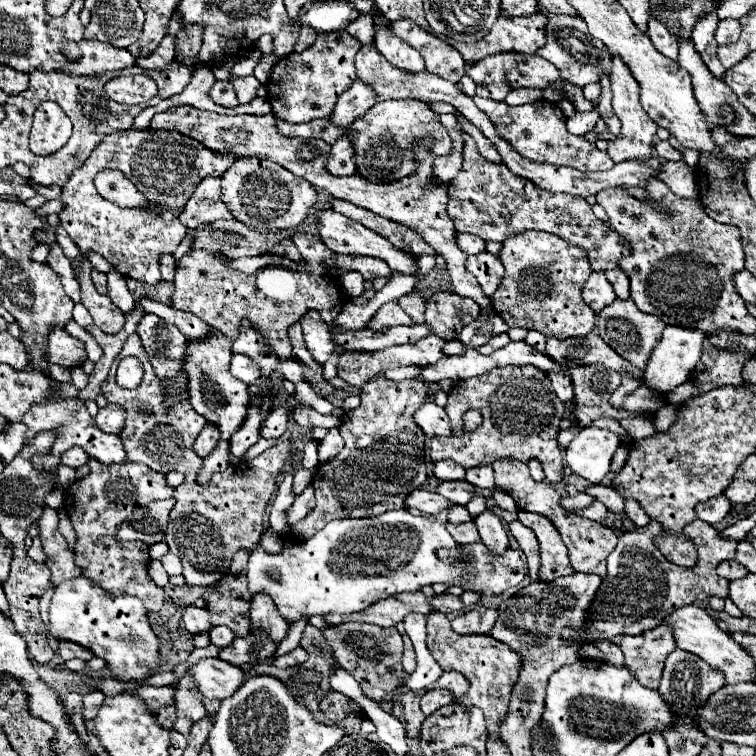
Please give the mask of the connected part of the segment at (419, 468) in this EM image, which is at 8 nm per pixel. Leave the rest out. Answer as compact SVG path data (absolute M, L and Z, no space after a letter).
M378 376L364 384L360 406L344 414L340 432L344 438L342 452L318 466L312 486L316 490L316 506L312 512L294 524L302 538L312 538L330 520L338 518L368 518L404 506L404 498L426 482L424 462L424 432L416 428L412 416L432 394L430 384L422 378L394 382Z

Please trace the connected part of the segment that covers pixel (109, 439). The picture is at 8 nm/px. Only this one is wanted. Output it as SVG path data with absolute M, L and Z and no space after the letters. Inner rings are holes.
M76 398L72 400L60 400L60 402L54 402L54 404L38 404L38 406L32 406L32 410L24 416L22 420L26 426L28 426L28 434L26 434L26 440L32 440L36 432L40 430L56 430L58 432L58 440L52 448L52 454L50 456L34 456L34 464L36 468L40 470L46 470L46 472L52 472L54 477L54 489L64 489L60 484L57 476L57 467L60 464L60 454L72 446L80 446L84 452L88 452L88 456L100 460L102 464L114 464L114 462L126 462L126 452L124 452L124 444L120 440L120 436L116 434L106 434L102 432L96 424L94 424L94 418L88 414L86 406L82 402L78 402Z

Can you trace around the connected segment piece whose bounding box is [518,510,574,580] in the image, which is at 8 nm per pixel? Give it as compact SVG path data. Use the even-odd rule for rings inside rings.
M518 512L518 520L532 528L538 542L540 542L540 556L542 556L542 566L540 566L540 580L554 580L558 576L572 574L570 560L564 560L564 542L560 540L558 530L554 524L540 514L534 512Z

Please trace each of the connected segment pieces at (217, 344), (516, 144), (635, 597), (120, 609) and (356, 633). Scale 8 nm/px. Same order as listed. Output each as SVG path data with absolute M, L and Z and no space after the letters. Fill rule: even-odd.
M210 328L208 334L200 340L186 342L186 358L182 364L184 364L184 376L186 376L186 388L190 394L190 404L198 414L202 414L208 422L216 424L222 432L216 450L208 458L204 458L202 470L198 472L200 484L206 484L208 476L212 476L214 472L222 472L224 468L228 468L228 458L230 458L228 440L244 422L246 408L250 402L248 386L244 382L236 380L234 376L230 376L230 358L232 358L232 340L228 340L228 336L224 336L224 332L220 332L218 328Z
M474 96L474 104L496 124L496 132L512 144L512 148L530 162L540 164L554 164L554 166L570 166L582 172L596 172L596 170L610 170L614 166L612 158L606 152L600 152L594 144L586 142L584 136L574 136L566 130L564 114L550 102L540 104L522 104L522 106L508 106L506 102L496 102L488 98Z
M694 520L688 528L684 528L684 536L696 544L698 564L692 568L680 568L656 548L656 538L662 534L664 528L650 522L648 526L624 532L624 536L618 538L616 548L608 556L608 576L602 580L600 592L590 606L588 640L614 638L616 634L636 636L656 628L656 624L670 616L676 608L704 602L710 596L728 596L728 580L716 574L716 566L724 560L734 560L738 546L736 540L728 540L714 526Z
M80 576L54 588L48 614L50 638L72 640L84 648L90 648L96 656L108 662L108 668L122 682L148 678L160 662L160 642L148 624L144 604L134 596L112 596L104 592L94 580Z
M338 624L324 628L324 640L328 640L328 646L332 648L332 654L336 656L336 662L348 670L360 684L366 698L374 700L376 704L382 704L390 700L392 704L398 702L398 698L404 694L404 678L402 678L402 636L396 628L378 628L374 624Z

